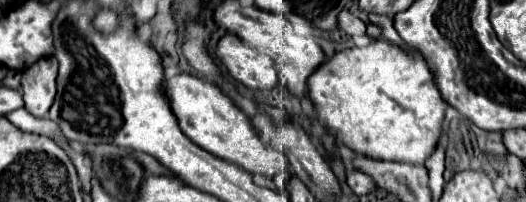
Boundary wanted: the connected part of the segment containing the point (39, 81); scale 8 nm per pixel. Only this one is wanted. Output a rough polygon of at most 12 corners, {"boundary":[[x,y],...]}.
{"boundary":[[38,59],[22,71],[24,107],[46,117],[54,95],[58,61]]}

